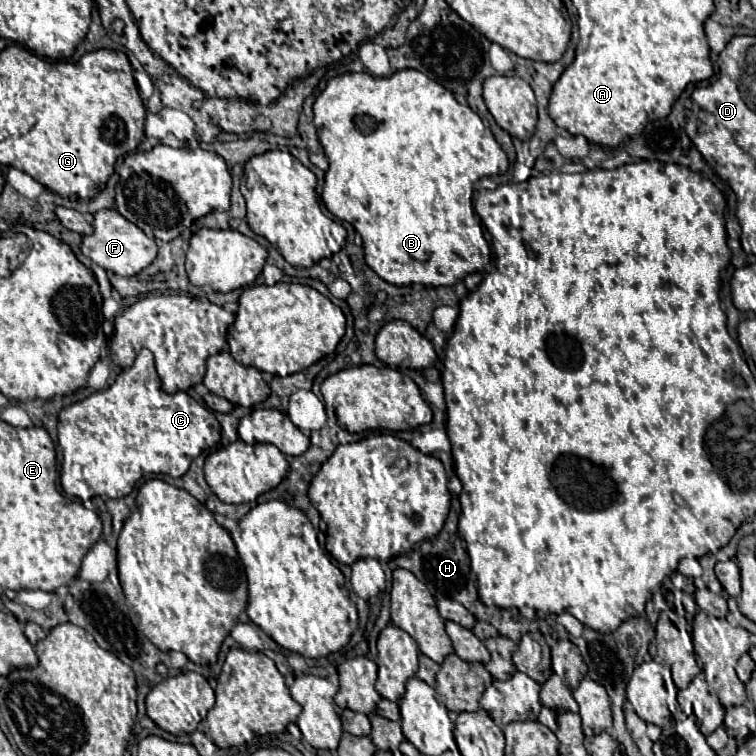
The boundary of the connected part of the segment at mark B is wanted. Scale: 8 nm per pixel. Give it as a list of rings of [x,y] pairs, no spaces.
[[[401,69],[395,71],[389,77],[375,77],[369,73],[343,73],[333,77],[325,91],[315,99],[313,103],[313,113],[315,113],[315,127],[319,133],[319,141],[325,149],[325,155],[329,159],[329,169],[325,173],[325,187],[323,187],[323,203],[325,207],[335,215],[345,221],[349,221],[363,237],[363,249],[365,249],[365,261],[367,265],[387,283],[391,285],[413,285],[421,283],[427,287],[441,287],[441,285],[455,285],[461,281],[465,275],[473,271],[483,271],[491,259],[491,249],[489,243],[483,237],[481,223],[475,219],[473,211],[473,185],[481,177],[493,177],[501,175],[509,169],[509,161],[501,145],[495,141],[491,129],[481,121],[481,117],[469,107],[461,105],[455,95],[439,85],[437,81],[429,79],[425,73],[417,69]]]

